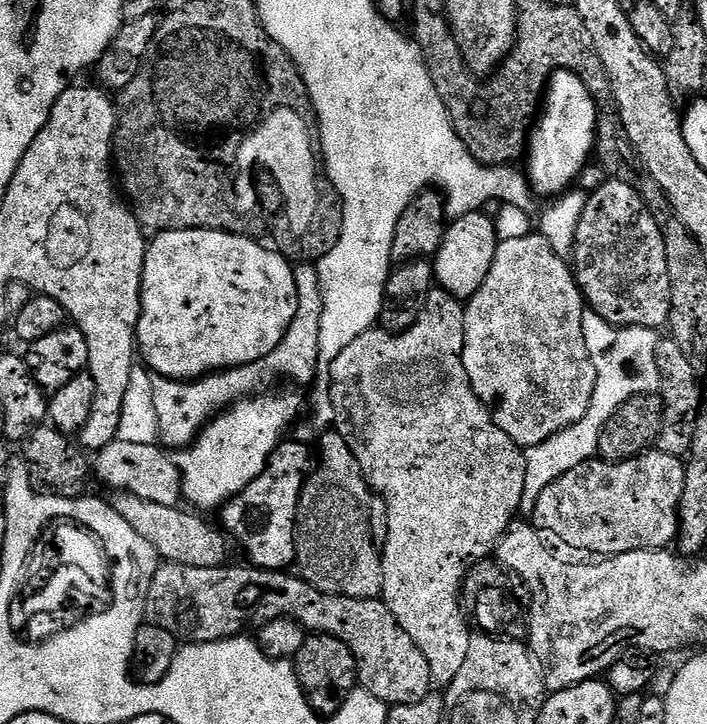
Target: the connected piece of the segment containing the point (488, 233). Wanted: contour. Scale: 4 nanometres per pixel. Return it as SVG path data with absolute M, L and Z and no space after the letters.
M481 210L466 214L466 218L452 220L434 252L435 283L461 302L467 302L474 294L478 294L482 282L486 282L486 274L490 274L490 266L494 266L498 235L496 236L496 224L488 214Z

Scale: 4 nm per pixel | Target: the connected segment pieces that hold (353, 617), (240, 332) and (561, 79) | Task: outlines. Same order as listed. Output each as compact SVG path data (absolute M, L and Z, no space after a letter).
M161 563L154 575L152 586L148 591L148 607L146 620L149 625L170 630L177 641L190 644L209 644L226 640L229 636L239 636L259 630L275 619L288 617L296 620L304 629L312 634L333 636L342 642L354 654L359 675L363 677L363 691L369 692L384 704L417 704L422 702L433 691L432 670L422 650L402 630L400 623L383 599L359 600L345 596L331 596L328 592L319 592L315 584L303 575L291 576L288 570L270 572L266 568L247 566L248 568L203 568L202 566L182 566L181 564Z
M209 228L194 230L174 230L173 232L157 232L151 237L144 273L142 274L142 290L140 291L140 321L136 327L136 343L143 363L157 376L165 376L171 380L198 380L214 372L222 372L229 368L242 368L264 360L280 345L286 330L294 322L294 314L298 310L298 286L294 282L296 273L293 261L288 261L280 252L259 244L251 235L236 235L232 232L215 232Z
M561 70L548 81L546 99L542 104L542 115L535 125L527 149L527 159L532 159L526 167L532 182L532 189L541 198L559 198L573 187L580 171L593 158L597 147L598 103L589 90L583 75L572 70Z

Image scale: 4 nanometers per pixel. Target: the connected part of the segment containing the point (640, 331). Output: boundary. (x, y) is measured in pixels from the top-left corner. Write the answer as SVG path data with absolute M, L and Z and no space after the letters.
M591 310L585 311L582 330L586 334L586 350L590 350L590 358L594 362L596 371L596 389L590 410L586 410L584 417L576 424L572 424L565 430L554 434L545 444L536 444L533 448L527 449L524 453L526 458L526 490L524 492L523 507L528 510L535 509L536 500L558 478L562 478L574 466L582 466L593 459L600 450L600 435L610 422L610 418L617 412L623 404L629 400L637 399L641 396L647 396L655 393L662 384L662 370L656 361L656 351L660 349L662 343L657 329L654 328L619 328L617 324L611 324L602 319L597 312Z

